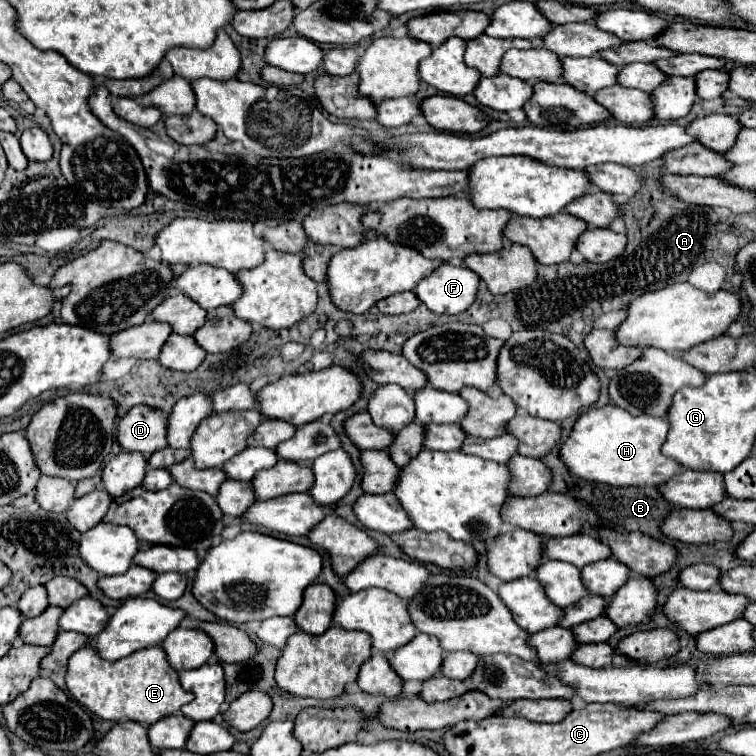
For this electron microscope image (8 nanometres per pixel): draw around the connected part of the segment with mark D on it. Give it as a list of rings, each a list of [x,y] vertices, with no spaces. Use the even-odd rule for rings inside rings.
[[[133,406],[117,426],[117,442],[125,452],[151,456],[165,448],[165,414],[149,406]]]

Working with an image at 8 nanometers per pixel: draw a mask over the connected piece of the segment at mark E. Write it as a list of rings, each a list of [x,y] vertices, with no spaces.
[[[85,646],[85,648],[77,650],[77,652],[69,658],[65,682],[67,682],[67,688],[69,688],[71,696],[73,696],[81,706],[85,706],[85,708],[87,708],[89,712],[93,712],[95,716],[99,716],[99,718],[103,718],[103,720],[111,720],[111,722],[117,722],[117,720],[133,720],[133,722],[139,722],[141,726],[151,726],[151,724],[157,722],[159,718],[179,712],[179,708],[181,708],[183,704],[187,704],[187,702],[193,700],[193,694],[189,694],[189,692],[185,692],[185,690],[181,688],[179,678],[177,678],[177,672],[167,664],[165,652],[163,652],[163,648],[159,648],[159,646],[145,648],[145,650],[137,650],[137,652],[133,652],[133,656],[125,656],[125,658],[115,660],[115,662],[101,660],[101,658],[97,656],[97,652],[93,652],[93,648]]]

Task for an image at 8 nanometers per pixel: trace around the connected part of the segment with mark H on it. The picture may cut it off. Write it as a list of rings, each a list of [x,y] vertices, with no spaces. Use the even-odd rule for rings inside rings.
[[[615,404],[603,408],[591,406],[583,412],[567,440],[559,448],[559,458],[567,470],[589,482],[611,486],[659,486],[681,470],[675,460],[661,454],[661,444],[667,436],[667,420],[655,416],[631,416]]]

